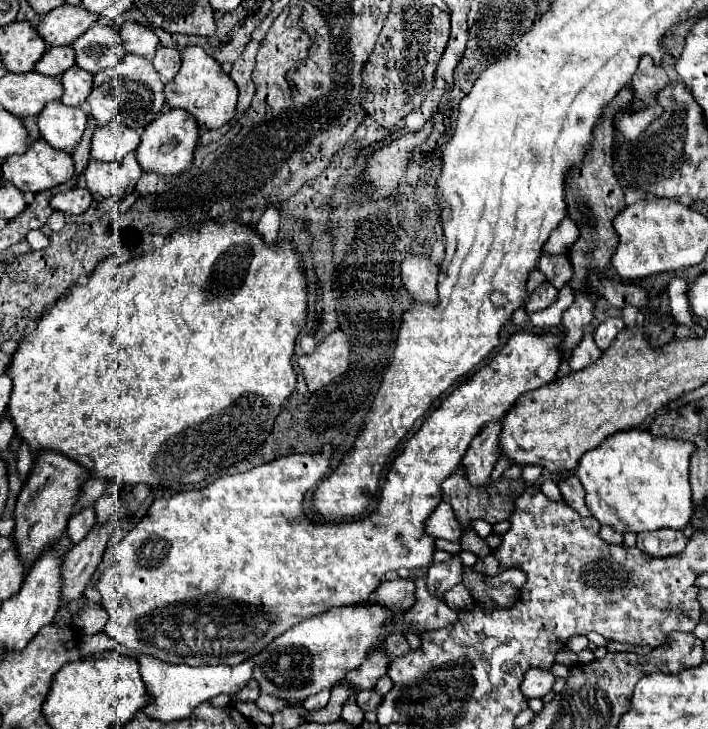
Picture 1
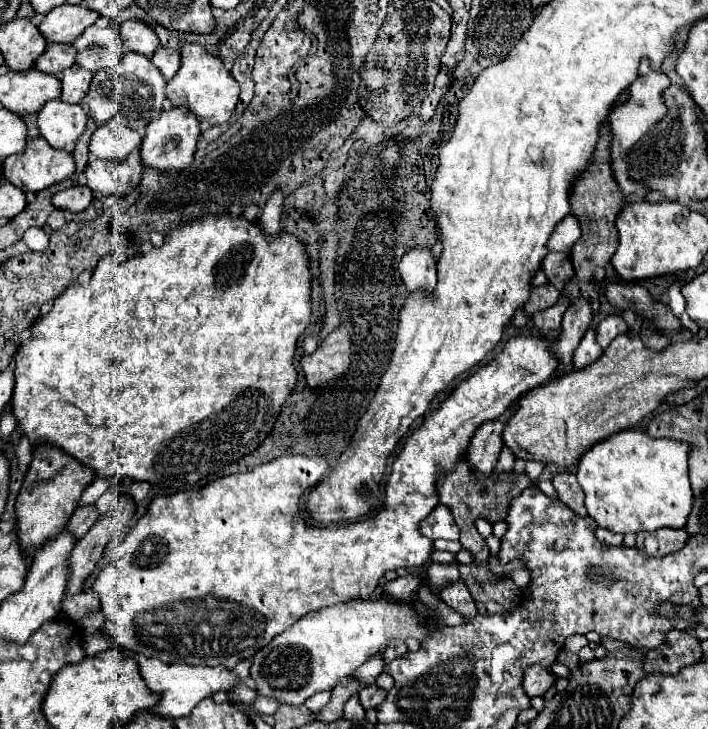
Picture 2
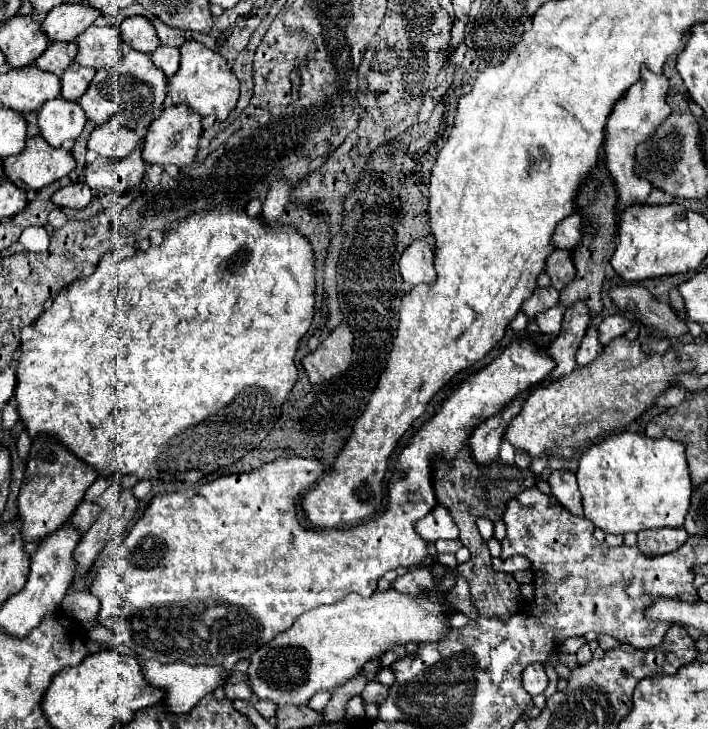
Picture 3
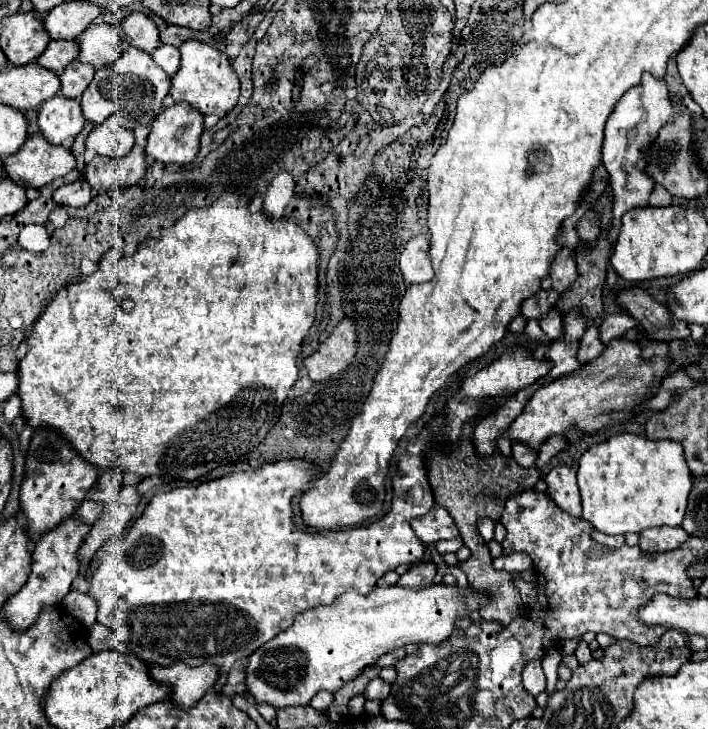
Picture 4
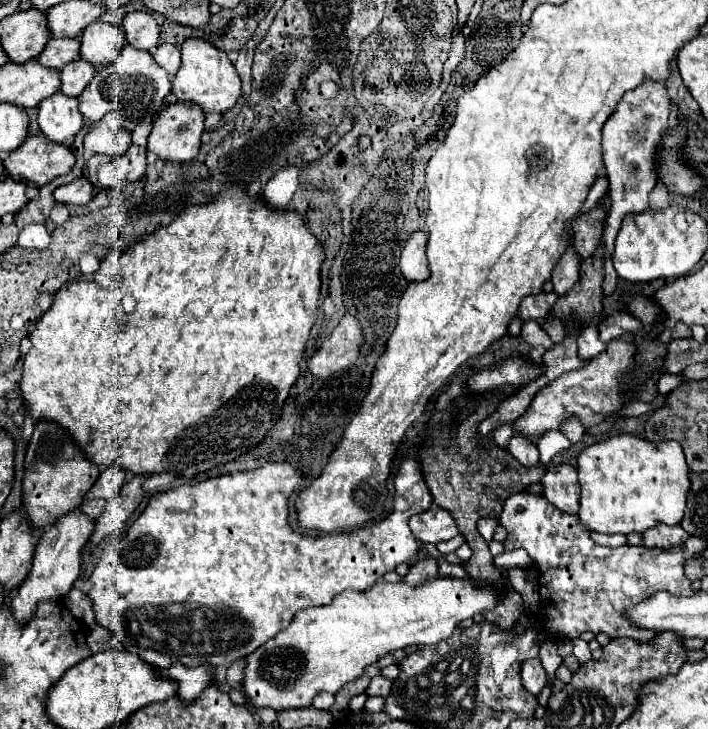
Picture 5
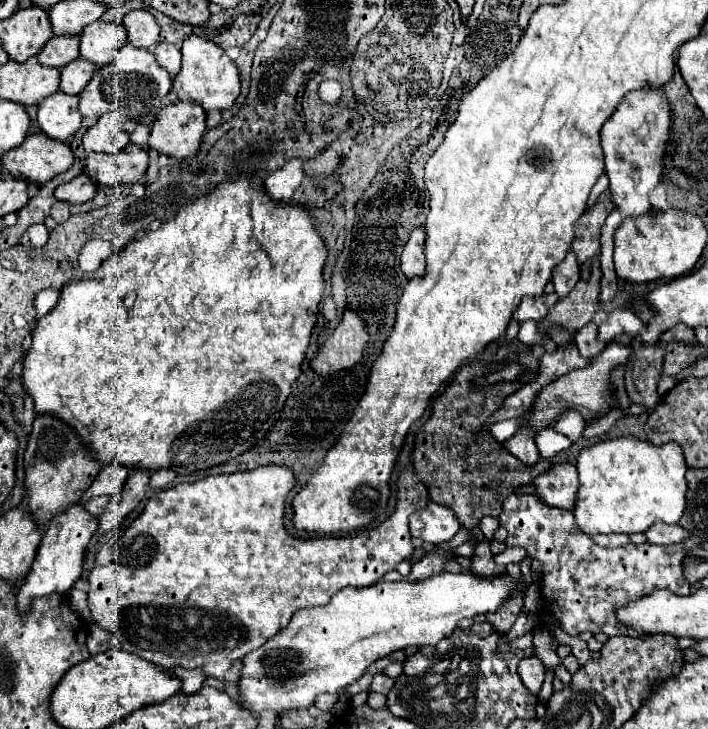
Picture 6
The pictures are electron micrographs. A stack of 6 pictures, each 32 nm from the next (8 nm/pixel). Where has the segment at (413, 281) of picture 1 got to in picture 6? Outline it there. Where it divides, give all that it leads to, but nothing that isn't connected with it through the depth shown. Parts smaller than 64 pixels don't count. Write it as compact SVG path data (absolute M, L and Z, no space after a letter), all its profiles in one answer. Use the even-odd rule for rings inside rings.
M416 228L410 234L410 240L404 246L402 258L400 258L400 268L406 274L406 278L418 278L424 276L426 270L426 258L424 258L424 242L426 234L422 228Z

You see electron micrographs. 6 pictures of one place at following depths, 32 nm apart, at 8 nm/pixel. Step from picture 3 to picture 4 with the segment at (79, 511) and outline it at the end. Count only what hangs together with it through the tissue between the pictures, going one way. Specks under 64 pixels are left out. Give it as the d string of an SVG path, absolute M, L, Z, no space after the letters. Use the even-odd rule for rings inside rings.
M84 500L84 502L78 506L78 510L74 512L74 518L90 526L90 524L96 522L96 518L100 516L100 512L102 512L102 504L100 504L100 502Z

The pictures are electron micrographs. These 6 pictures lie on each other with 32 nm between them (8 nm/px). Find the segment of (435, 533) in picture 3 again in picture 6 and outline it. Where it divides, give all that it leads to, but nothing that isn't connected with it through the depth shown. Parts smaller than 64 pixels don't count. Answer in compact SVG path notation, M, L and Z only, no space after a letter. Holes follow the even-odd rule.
M430 502L430 506L410 516L412 536L434 546L454 538L458 530L460 530L460 524L452 514L452 510L436 502Z

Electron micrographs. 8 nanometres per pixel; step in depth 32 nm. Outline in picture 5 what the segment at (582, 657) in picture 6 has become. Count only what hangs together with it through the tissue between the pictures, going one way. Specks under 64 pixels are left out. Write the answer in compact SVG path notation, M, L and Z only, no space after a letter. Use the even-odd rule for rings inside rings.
M576 638L576 640L572 640L574 642L574 656L578 658L578 662L580 664L584 664L588 658L590 658L590 648L588 648L588 644L582 640L582 638Z

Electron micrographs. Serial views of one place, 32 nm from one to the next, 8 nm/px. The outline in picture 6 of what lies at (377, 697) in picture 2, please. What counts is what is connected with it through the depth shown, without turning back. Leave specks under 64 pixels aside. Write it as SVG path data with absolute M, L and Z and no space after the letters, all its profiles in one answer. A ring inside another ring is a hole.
M376 674L374 680L372 680L372 686L370 686L370 692L380 692L380 694L388 694L390 688L394 686L394 680L384 676L384 674Z

